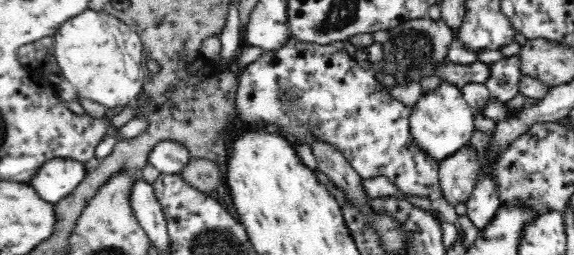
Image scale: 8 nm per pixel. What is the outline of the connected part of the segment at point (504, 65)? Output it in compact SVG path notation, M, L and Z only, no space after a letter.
M518 54L503 57L491 64L490 77L484 82L490 96L507 102L519 94L520 56Z

